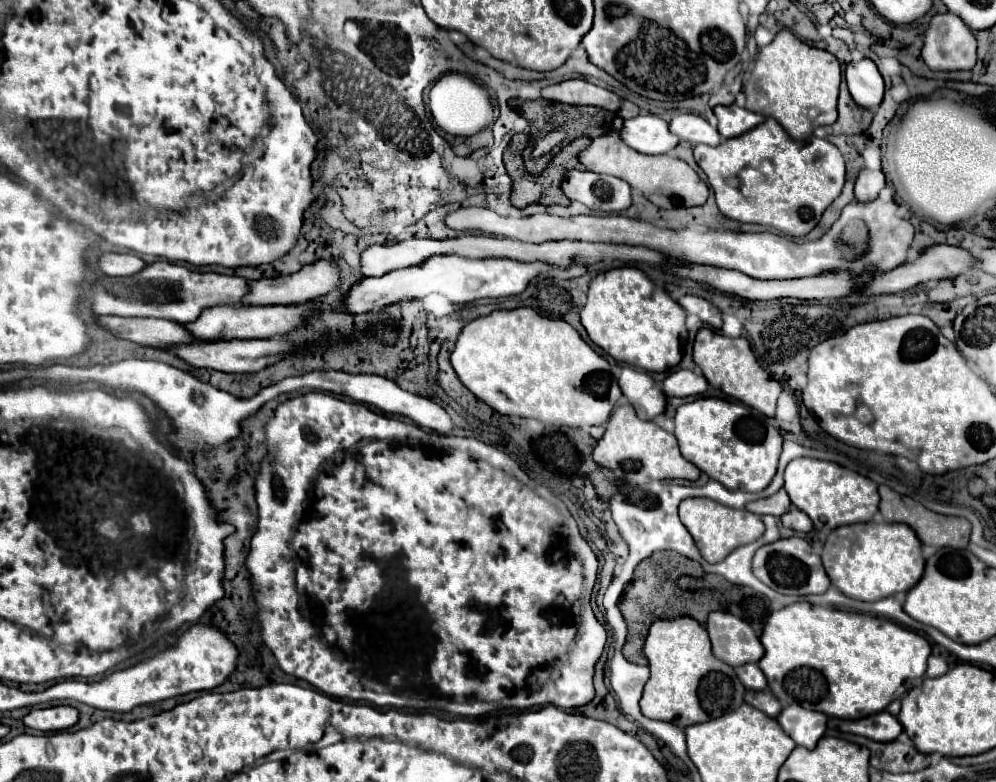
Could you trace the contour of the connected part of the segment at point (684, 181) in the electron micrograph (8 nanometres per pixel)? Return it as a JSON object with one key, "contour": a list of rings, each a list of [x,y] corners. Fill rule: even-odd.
{"contour":[[[607,132],[595,138],[583,152],[579,152],[579,162],[591,172],[619,176],[621,180],[629,182],[631,188],[639,190],[649,202],[653,202],[659,208],[703,206],[709,196],[709,188],[687,162],[679,158],[671,158],[671,156],[649,156],[637,150],[631,150],[619,138],[617,132]]]}

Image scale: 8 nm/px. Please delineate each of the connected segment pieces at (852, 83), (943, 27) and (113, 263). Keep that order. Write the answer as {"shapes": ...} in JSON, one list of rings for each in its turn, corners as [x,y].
{"shapes":[[[[863,58],[845,68],[845,78],[853,100],[863,108],[875,108],[883,102],[883,78],[873,60]]],[[[945,12],[945,14],[935,14],[931,18],[925,32],[925,44],[921,50],[921,56],[931,70],[971,70],[977,60],[975,50],[977,50],[975,36],[967,26],[963,26],[963,20],[957,14]]],[[[103,254],[99,258],[99,270],[107,276],[131,276],[145,266],[135,254]]]]}

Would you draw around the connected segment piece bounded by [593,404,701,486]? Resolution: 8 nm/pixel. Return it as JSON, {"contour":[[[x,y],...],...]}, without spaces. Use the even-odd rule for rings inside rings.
{"contour":[[[631,404],[619,406],[609,422],[603,438],[597,442],[593,450],[593,460],[615,472],[617,478],[629,482],[629,484],[647,484],[649,480],[665,480],[665,478],[683,478],[683,480],[697,480],[699,468],[695,464],[687,462],[677,446],[677,438],[671,432],[665,432],[655,422],[645,422],[635,416],[635,410]]]}

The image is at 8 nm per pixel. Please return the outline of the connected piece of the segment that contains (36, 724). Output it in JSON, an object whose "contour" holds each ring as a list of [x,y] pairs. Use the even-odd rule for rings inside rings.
{"contour":[[[53,706],[31,710],[23,718],[25,726],[39,732],[61,732],[71,728],[77,722],[77,710],[71,706]]]}

